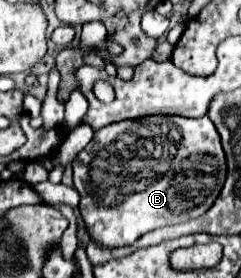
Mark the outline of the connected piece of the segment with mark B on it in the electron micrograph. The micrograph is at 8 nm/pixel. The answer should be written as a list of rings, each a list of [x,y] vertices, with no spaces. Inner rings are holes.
[[[153,115],[133,121],[119,121],[99,129],[93,135],[93,141],[73,161],[73,183],[81,197],[79,211],[83,223],[91,239],[107,249],[131,245],[149,231],[203,215],[219,197],[225,175],[225,153],[219,133],[209,117],[187,119],[177,115]]]

